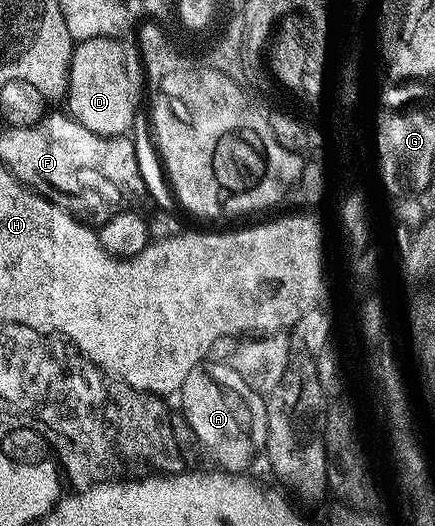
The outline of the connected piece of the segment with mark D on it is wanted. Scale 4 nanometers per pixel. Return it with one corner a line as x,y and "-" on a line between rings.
114,37
81,40
71,50
64,71
65,110
70,118
84,125
84,129
107,137
122,137
134,119
130,71
126,68
126,55
116,40

